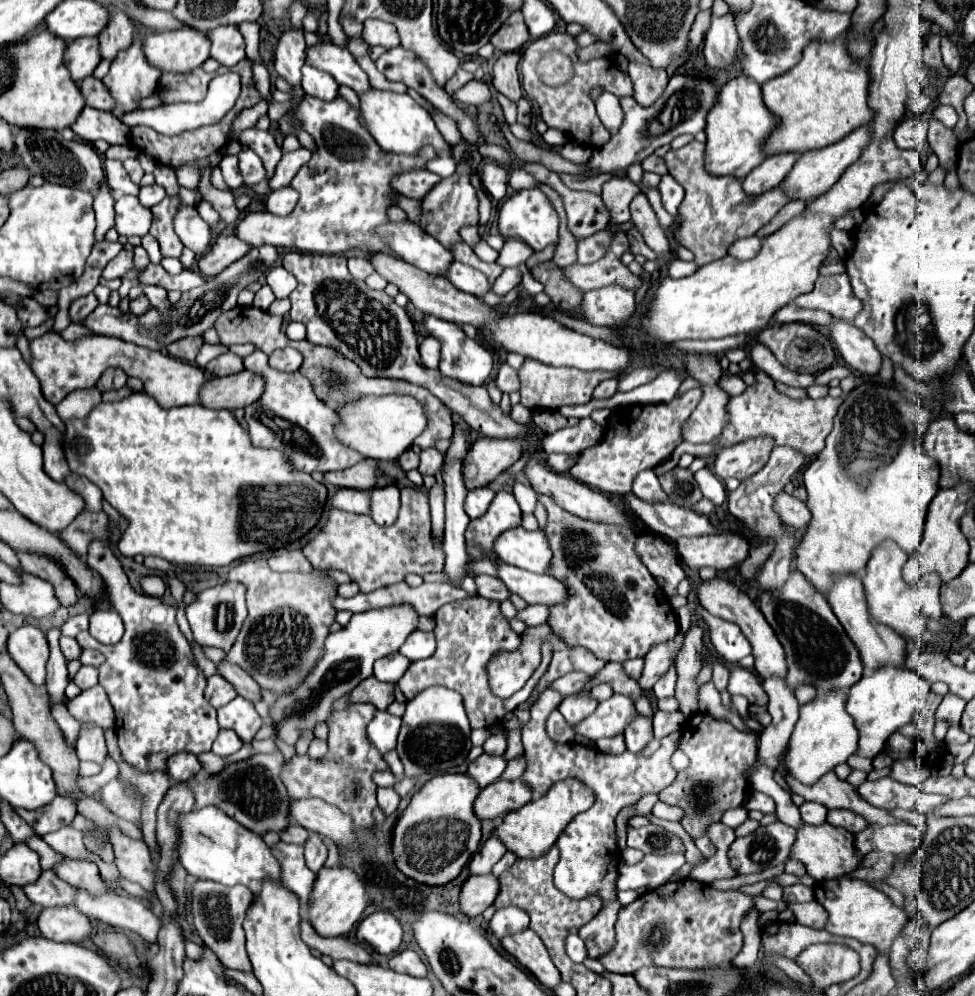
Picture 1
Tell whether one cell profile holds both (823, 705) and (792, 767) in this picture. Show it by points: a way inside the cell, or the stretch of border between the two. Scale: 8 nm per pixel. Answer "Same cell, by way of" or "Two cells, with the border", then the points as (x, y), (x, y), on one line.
Same cell, by way of (813, 736)

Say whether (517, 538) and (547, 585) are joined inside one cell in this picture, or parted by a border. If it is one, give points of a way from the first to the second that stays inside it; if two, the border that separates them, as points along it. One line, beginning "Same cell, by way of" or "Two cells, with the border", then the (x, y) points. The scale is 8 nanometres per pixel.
Two cells, with the border (494, 556), (500, 557), (500, 560), (503, 560), (506, 564), (511, 564), (512, 566), (523, 568), (528, 572), (535, 572), (538, 574), (548, 573)

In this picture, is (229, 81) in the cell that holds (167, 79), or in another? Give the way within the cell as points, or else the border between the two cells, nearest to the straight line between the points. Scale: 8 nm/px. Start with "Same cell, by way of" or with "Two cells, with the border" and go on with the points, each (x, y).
Two cells, with the border (208, 92), (209, 83), (218, 75), (218, 73)

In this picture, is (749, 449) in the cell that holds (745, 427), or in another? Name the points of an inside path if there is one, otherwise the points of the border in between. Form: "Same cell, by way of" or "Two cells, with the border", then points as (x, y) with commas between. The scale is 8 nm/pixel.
Two cells, with the border (718, 448), (724, 449), (732, 447), (732, 444), (744, 442), (744, 440), (759, 439), (759, 437), (766, 436), (773, 439), (776, 446)

